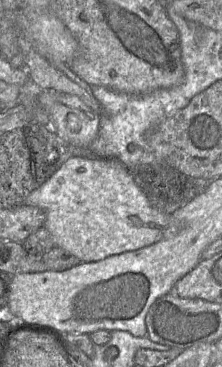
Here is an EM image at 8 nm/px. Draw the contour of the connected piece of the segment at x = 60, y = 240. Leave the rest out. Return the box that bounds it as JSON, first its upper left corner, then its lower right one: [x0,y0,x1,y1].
[24,156,171,262]

